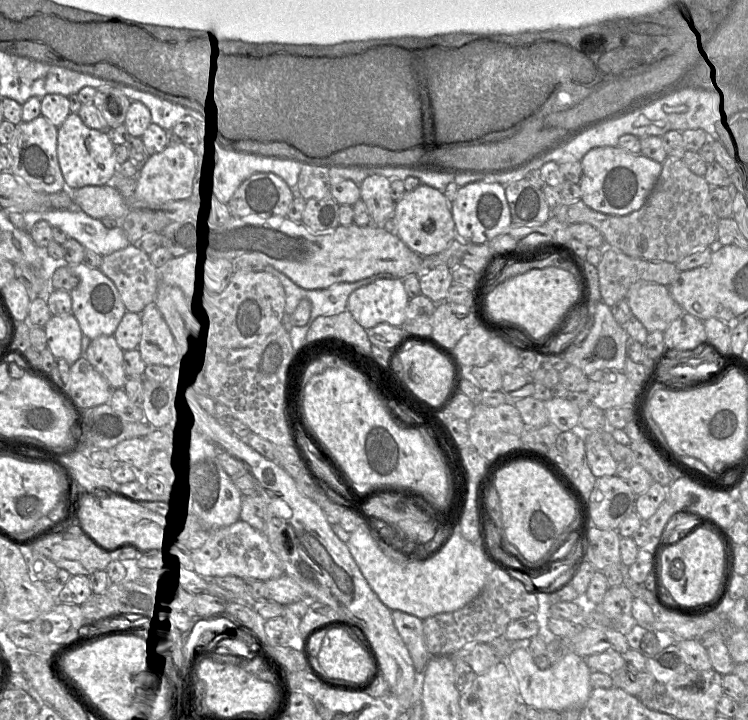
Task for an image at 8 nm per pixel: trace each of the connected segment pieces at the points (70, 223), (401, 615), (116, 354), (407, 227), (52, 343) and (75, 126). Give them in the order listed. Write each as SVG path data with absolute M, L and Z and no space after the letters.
M77 208L27 211L23 213L23 217L25 231L29 232L38 221L46 221L52 227L62 230L68 238L79 242L86 250L102 257L130 245L120 226L107 229L100 220L89 217Z
M392 610L391 615L394 625L407 647L416 672L421 675L432 658L424 639L423 620L399 610Z
M101 336L90 341L85 357L112 389L124 386L127 376L123 368L123 350L113 336Z
M419 185L413 191L404 193L397 202L388 229L394 230L401 241L420 256L436 256L447 250L455 239L451 202L443 191Z
M71 313L52 315L43 329L47 348L56 359L63 359L71 366L82 357L83 333L76 318Z
M69 113L57 128L57 158L66 189L108 185L116 171L113 150L114 145L106 132L88 128L77 114Z

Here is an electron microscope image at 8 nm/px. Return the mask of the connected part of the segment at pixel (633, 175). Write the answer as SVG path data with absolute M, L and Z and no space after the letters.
M620 147L591 149L580 163L582 177L578 185L581 200L594 211L616 216L639 210L651 194L662 171L661 163Z

